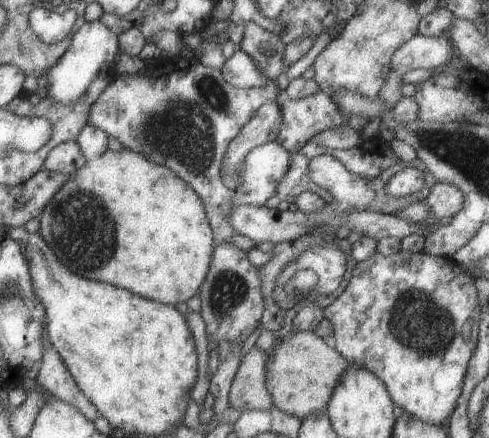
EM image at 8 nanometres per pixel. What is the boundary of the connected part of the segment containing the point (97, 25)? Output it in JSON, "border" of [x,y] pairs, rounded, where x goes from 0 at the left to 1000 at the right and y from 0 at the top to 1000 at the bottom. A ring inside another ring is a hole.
{"border":[[[204,43],[190,50],[174,48],[160,73],[151,75],[135,119],[96,164],[96,224],[133,240],[155,235],[180,210],[180,199],[190,180],[198,176],[198,169],[204,169],[204,164],[233,164],[237,155],[233,155],[235,146],[229,137],[247,119],[241,107],[241,84]]]}

